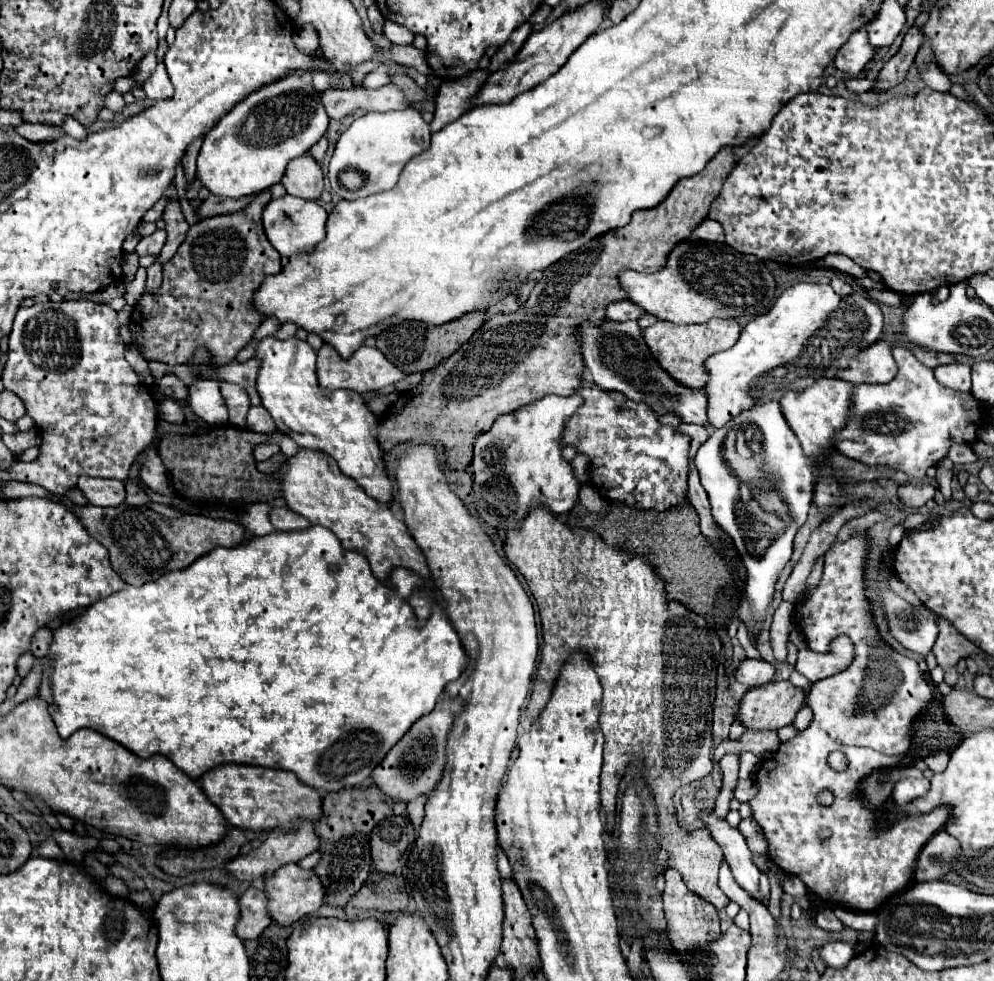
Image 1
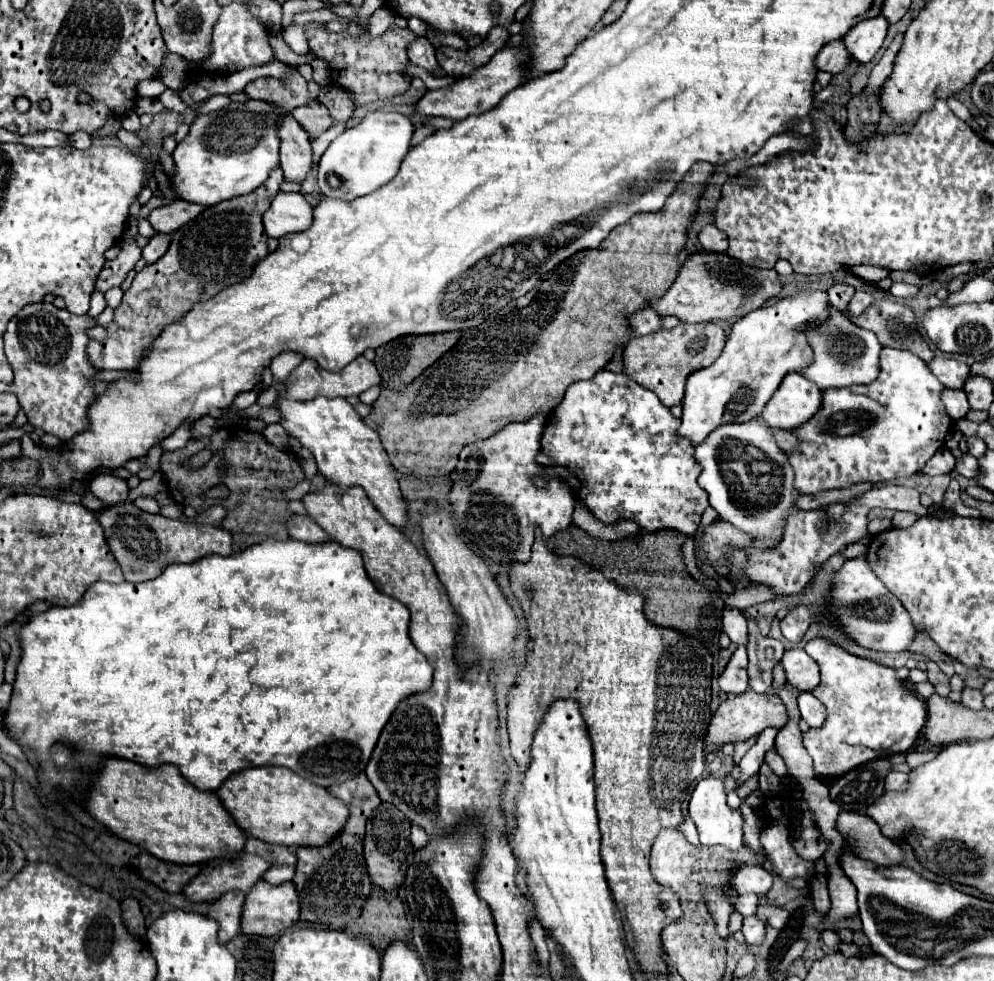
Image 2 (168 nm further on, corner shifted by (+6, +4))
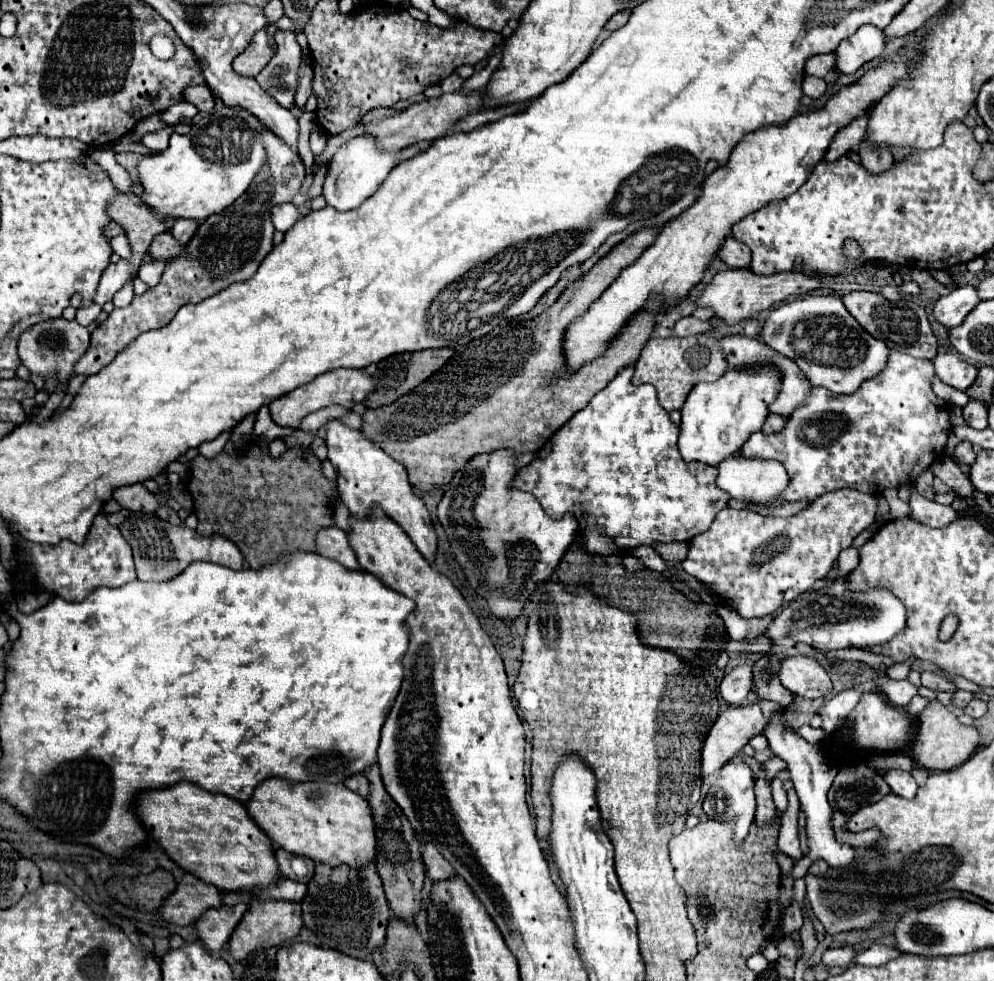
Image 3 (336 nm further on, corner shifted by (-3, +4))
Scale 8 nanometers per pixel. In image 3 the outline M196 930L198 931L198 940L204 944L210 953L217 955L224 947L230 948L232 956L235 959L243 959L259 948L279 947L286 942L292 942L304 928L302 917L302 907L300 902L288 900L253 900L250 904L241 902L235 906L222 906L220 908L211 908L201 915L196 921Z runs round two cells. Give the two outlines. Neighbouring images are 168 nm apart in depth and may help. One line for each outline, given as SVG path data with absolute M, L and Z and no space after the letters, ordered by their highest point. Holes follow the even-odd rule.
M253 900L243 915L241 922L228 943L232 956L243 959L259 948L279 947L292 942L304 928L302 907L300 902L288 900Z
M241 902L235 906L221 905L220 908L206 910L195 923L198 940L201 940L210 953L217 955L228 945L247 908L248 905Z

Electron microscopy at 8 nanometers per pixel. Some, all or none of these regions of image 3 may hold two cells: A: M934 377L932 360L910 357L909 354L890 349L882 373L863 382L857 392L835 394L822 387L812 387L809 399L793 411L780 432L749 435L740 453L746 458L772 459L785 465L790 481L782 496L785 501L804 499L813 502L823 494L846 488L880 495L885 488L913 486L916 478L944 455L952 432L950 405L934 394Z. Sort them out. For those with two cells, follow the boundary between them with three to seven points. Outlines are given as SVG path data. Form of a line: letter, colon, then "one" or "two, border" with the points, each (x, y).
A: one

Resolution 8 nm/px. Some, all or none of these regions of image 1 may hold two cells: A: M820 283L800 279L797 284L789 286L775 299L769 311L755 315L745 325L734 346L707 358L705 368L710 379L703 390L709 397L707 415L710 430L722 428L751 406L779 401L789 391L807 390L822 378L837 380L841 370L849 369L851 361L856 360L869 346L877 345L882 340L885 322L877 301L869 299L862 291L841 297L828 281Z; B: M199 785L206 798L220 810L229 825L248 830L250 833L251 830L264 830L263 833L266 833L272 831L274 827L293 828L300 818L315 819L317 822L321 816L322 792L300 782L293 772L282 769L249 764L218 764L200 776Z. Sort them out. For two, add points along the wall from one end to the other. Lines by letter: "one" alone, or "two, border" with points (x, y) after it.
A: one
B: one

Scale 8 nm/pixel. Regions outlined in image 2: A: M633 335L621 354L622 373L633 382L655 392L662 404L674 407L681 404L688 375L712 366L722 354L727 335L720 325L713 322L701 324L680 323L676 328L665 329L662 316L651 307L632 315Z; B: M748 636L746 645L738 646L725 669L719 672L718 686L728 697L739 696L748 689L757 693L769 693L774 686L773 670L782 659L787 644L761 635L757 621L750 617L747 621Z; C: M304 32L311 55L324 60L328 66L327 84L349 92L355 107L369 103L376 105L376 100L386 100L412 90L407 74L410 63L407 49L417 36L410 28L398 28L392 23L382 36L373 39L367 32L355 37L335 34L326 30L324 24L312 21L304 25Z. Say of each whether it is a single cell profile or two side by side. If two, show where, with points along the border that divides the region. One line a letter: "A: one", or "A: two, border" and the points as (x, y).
A: two, border (663, 328), (651, 333), (633, 335)
B: two, border (746, 645), (748, 659), (746, 673), (749, 688)
C: one

